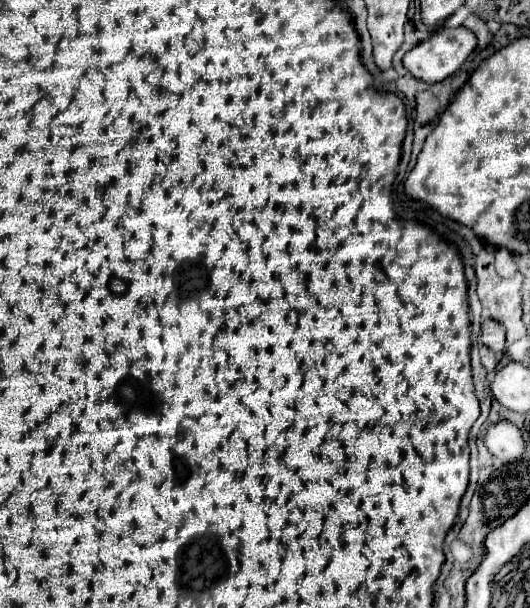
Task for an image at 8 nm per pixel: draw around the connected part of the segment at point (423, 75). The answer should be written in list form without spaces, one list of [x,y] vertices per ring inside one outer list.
[[[443,27],[439,31],[435,31],[429,39],[421,41],[417,47],[413,47],[409,53],[405,53],[403,57],[403,65],[411,71],[411,75],[415,75],[417,79],[421,81],[427,81],[427,83],[437,83],[437,81],[443,81],[447,77],[451,77],[463,63],[465,59],[473,53],[473,49],[477,47],[477,37],[473,31],[469,31],[467,27],[457,27],[457,29],[451,29],[451,27]]]

